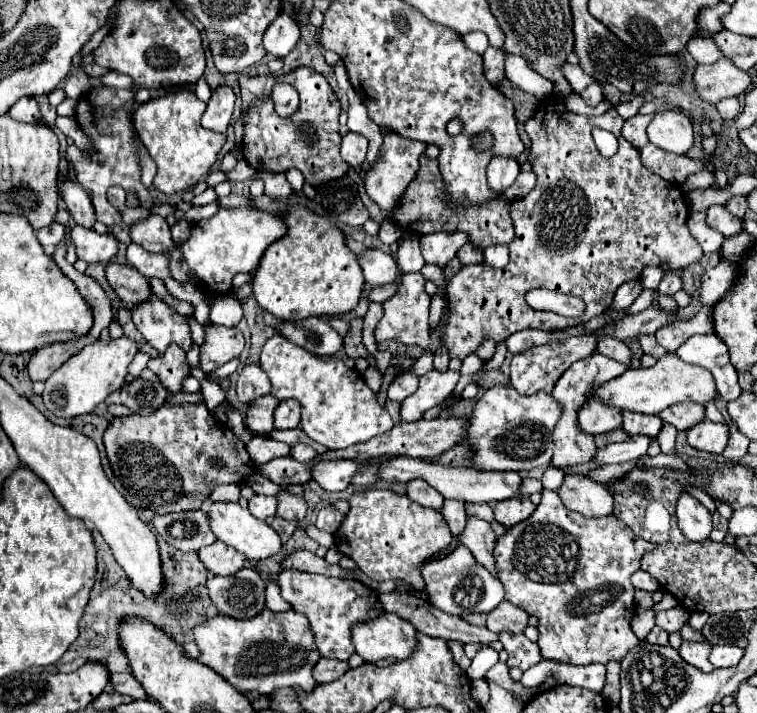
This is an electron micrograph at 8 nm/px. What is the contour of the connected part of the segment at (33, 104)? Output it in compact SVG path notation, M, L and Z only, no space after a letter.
M21 97L9 109L8 114L17 121L26 123L37 123L43 121L37 102L33 97Z

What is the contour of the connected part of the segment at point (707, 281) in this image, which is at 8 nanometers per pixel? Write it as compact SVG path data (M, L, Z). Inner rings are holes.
M723 259L716 267L704 271L700 289L700 297L704 305L714 305L714 301L720 299L720 295L728 289L735 273L736 265L726 259Z

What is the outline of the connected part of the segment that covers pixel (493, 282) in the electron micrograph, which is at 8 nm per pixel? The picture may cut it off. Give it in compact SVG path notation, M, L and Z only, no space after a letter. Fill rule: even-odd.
M546 97L546 99L552 101L542 101L536 113L524 123L524 131L532 141L530 149L532 153L528 155L528 163L536 173L536 185L532 193L528 193L518 201L512 201L510 205L510 217L514 221L516 237L508 245L510 249L508 265L504 269L492 269L484 263L462 267L448 281L448 303L450 303L448 325L436 327L434 331L430 331L428 327L430 297L424 291L422 273L402 275L398 293L384 303L384 317L376 325L376 341L396 339L402 341L404 345L420 345L430 351L436 351L440 343L444 343L450 357L464 359L466 355L474 353L476 347L486 337L500 341L526 327L548 331L548 329L566 329L584 325L592 317L602 315L610 307L616 289L626 281L638 279L646 265L658 267L662 261L666 261L670 267L688 267L702 257L698 241L690 235L686 227L690 211L684 191L678 187L678 195L674 195L676 187L672 183L664 181L660 175L650 173L640 163L640 151L622 137L624 119L616 113L616 109L610 109L600 117L582 117L570 113L564 107L564 101L556 101L558 97ZM594 127L602 127L618 137L620 149L616 155L612 157L600 155L592 139ZM534 287L546 287L564 295L580 297L586 303L586 313L576 319L566 319L556 313L534 311L524 301L524 293Z

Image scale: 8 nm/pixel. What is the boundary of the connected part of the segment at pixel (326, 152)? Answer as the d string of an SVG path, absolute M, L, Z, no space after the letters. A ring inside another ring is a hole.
M298 67L286 75L240 75L240 89L242 89L242 109L240 117L244 119L244 139L242 139L242 153L250 167L256 171L270 171L270 173L286 173L288 169L296 167L302 171L306 183L318 187L322 183L334 181L336 177L344 177L348 173L348 165L340 157L340 133L338 133L338 115L340 103L336 93L328 85L328 81L310 67ZM274 83L290 83L300 95L300 107L294 115L282 119L276 115L270 91ZM302 127L312 127L318 135L316 141L306 141L300 133Z

